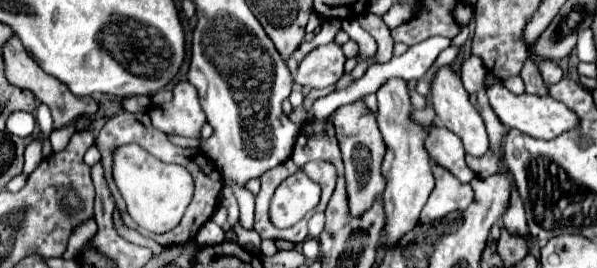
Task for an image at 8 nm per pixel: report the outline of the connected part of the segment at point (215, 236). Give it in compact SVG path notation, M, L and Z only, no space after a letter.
M208 219L208 221L202 225L202 229L198 231L198 235L196 235L194 239L196 239L196 243L198 243L200 247L220 245L220 243L224 241L224 231L222 231L222 227L218 227L212 219Z

